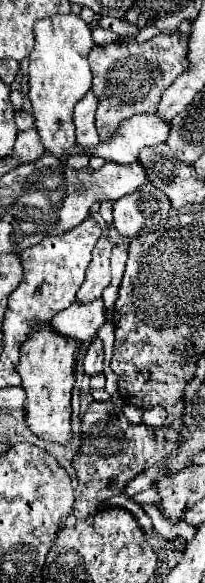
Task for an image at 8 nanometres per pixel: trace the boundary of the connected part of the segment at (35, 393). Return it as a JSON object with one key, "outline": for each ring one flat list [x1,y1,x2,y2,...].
{"outline":[[44,324,26,340,20,352,20,362,16,372,22,378,22,388,26,392,26,426,38,438,66,446,72,440,70,426,70,392,74,386,74,362,76,362,76,346,74,340,62,340,62,336,54,336,50,332,50,324]]}

